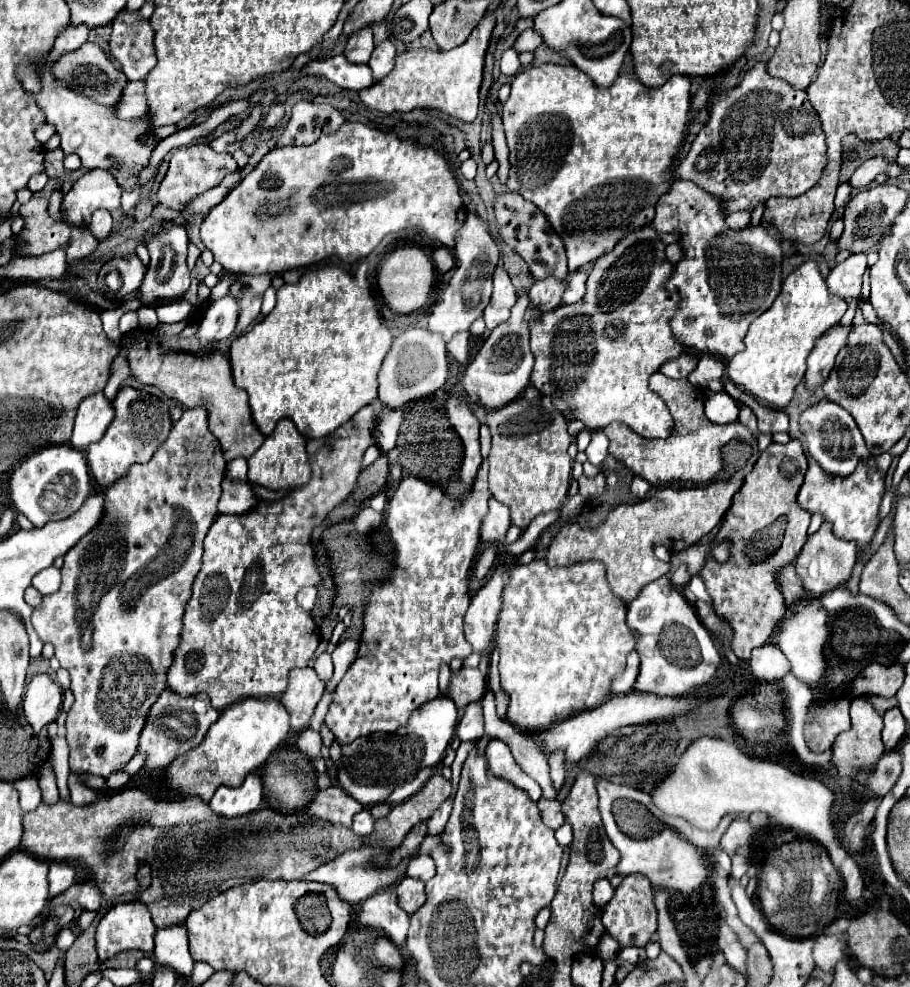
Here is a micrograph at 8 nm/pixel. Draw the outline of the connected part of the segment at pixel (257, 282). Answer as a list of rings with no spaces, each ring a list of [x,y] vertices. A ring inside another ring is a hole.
[[[241,275],[241,279],[231,287],[229,293],[233,293],[233,297],[237,297],[239,305],[241,305],[241,317],[235,329],[235,335],[245,333],[251,323],[257,319],[257,315],[261,313],[261,301],[263,301],[263,293],[269,289],[271,285],[271,275]]]

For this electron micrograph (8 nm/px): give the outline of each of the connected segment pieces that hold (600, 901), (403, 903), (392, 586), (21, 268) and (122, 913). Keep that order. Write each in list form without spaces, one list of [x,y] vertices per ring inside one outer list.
[[[599,879],[595,885],[593,885],[593,899],[595,899],[595,905],[597,907],[603,907],[609,899],[613,897],[613,887],[607,879]]]
[[[403,877],[397,885],[397,895],[399,907],[407,911],[407,915],[413,915],[425,903],[425,883],[413,881],[411,877]]]
[[[483,461],[481,469],[479,469],[479,475],[475,479],[473,491],[465,499],[461,499],[461,503],[451,501],[439,487],[427,485],[425,481],[415,479],[415,477],[405,477],[399,483],[397,491],[393,493],[393,497],[389,501],[389,509],[387,509],[387,527],[389,527],[389,537],[391,537],[391,541],[395,545],[395,569],[393,569],[389,581],[383,581],[381,585],[375,585],[375,589],[373,589],[373,595],[369,599],[369,607],[367,607],[365,617],[363,617],[363,635],[361,635],[359,655],[353,661],[353,665],[349,667],[349,671],[345,673],[345,677],[339,681],[337,691],[335,691],[335,699],[329,705],[327,717],[325,717],[325,723],[329,725],[329,729],[339,739],[341,745],[355,741],[357,737],[371,735],[373,731],[389,731],[389,729],[399,729],[401,725],[405,725],[405,721],[409,719],[409,715],[417,707],[421,707],[423,703],[427,703],[427,701],[431,701],[431,699],[435,699],[439,695],[437,677],[439,677],[439,665],[441,665],[441,661],[443,659],[455,659],[455,657],[467,659],[471,655],[469,643],[467,643],[465,633],[463,633],[463,617],[465,617],[465,611],[467,611],[469,601],[471,601],[471,597],[469,597],[469,569],[471,569],[471,563],[473,563],[473,557],[475,557],[475,549],[477,549],[477,543],[479,543],[481,517],[485,517],[485,505],[487,505],[489,497],[491,497],[491,493],[487,489],[487,461]]]
[[[53,251],[41,257],[13,257],[11,263],[5,269],[5,277],[11,279],[61,279],[67,271],[67,263],[65,263],[65,251]]]
[[[129,901],[113,905],[105,917],[97,925],[97,951],[101,959],[113,957],[117,951],[129,951],[129,949],[141,949],[145,953],[153,951],[153,921],[147,905],[141,901]]]

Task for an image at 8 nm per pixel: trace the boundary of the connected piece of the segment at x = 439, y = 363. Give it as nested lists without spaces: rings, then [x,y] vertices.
[[[409,329],[393,341],[393,347],[383,361],[379,377],[379,403],[389,409],[399,409],[415,399],[421,399],[441,389],[447,381],[447,373],[449,363],[443,337],[429,329]]]

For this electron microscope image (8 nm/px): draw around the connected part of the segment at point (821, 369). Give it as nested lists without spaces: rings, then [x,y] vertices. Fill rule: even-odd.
[[[833,325],[829,331],[825,331],[825,335],[821,335],[821,341],[817,341],[817,345],[813,347],[809,359],[807,359],[807,373],[805,373],[805,383],[807,389],[813,391],[817,389],[831,373],[833,365],[835,365],[835,357],[837,353],[847,345],[847,335],[851,331],[851,325]]]

